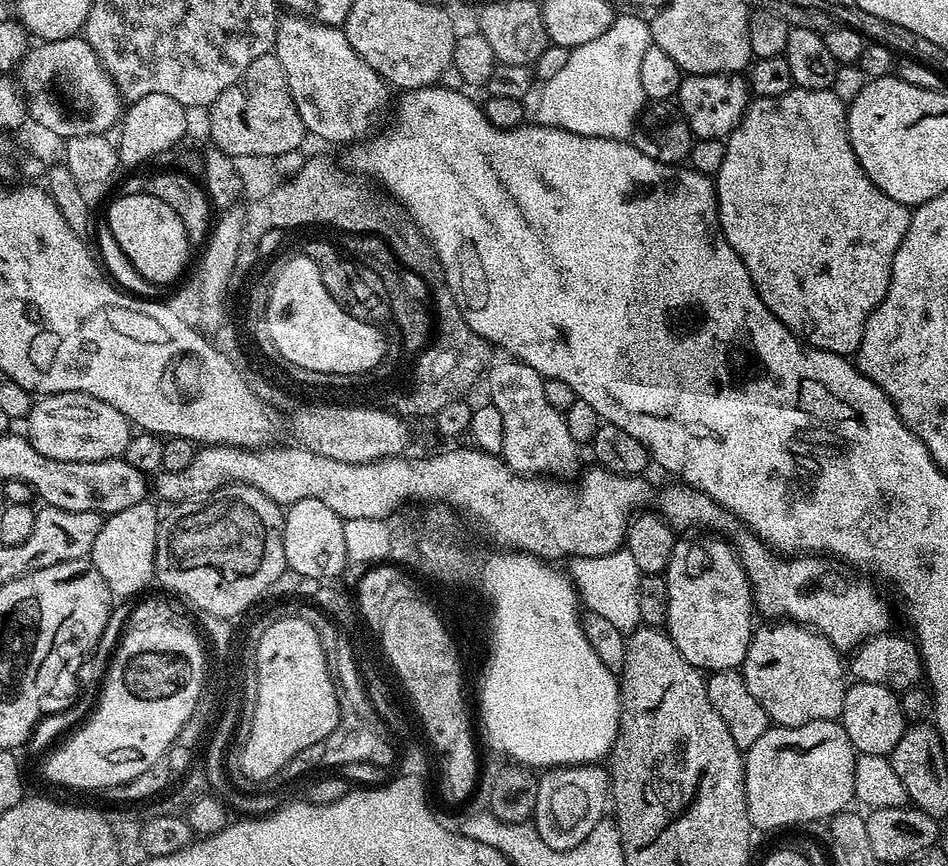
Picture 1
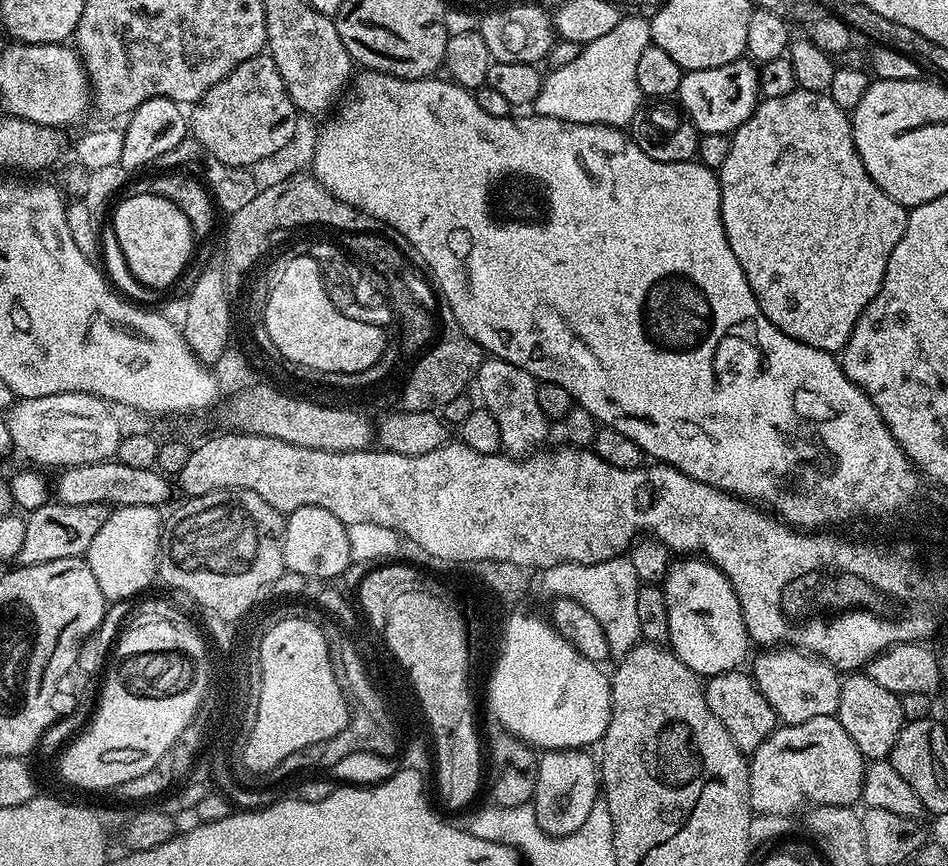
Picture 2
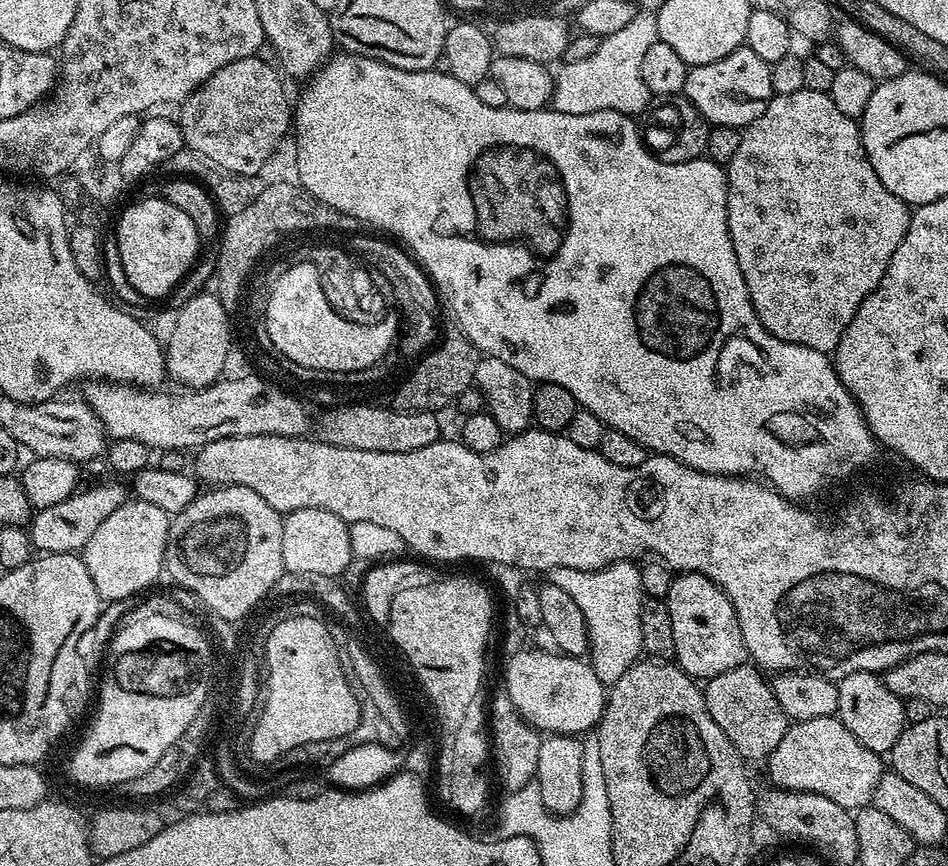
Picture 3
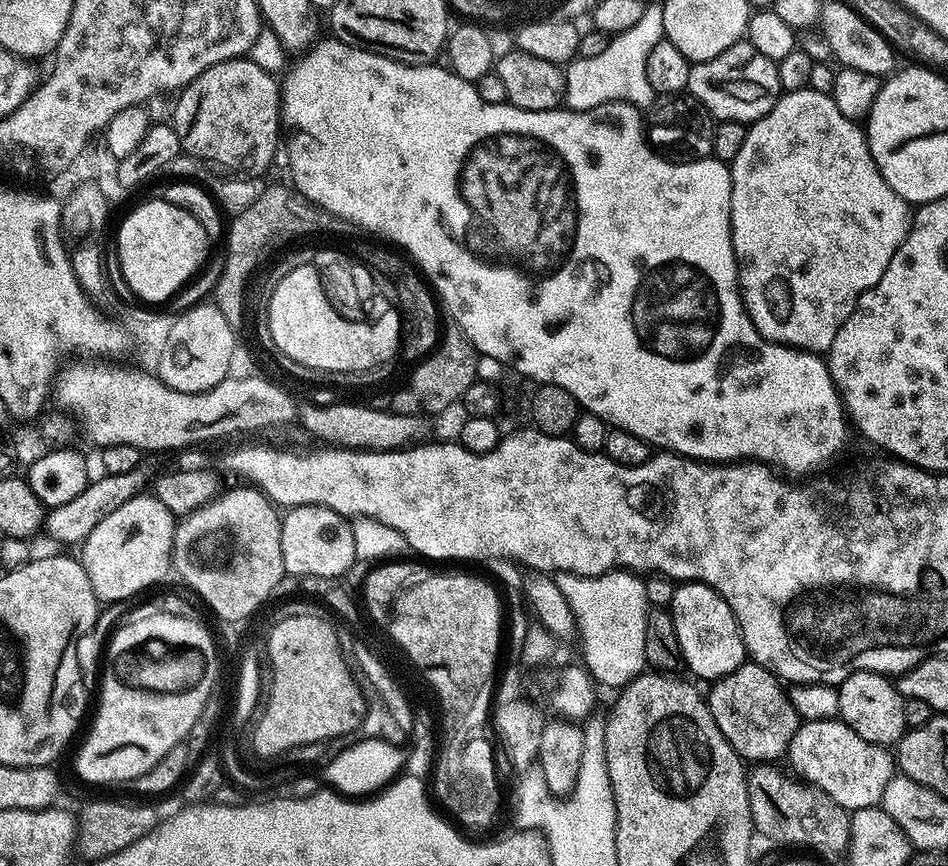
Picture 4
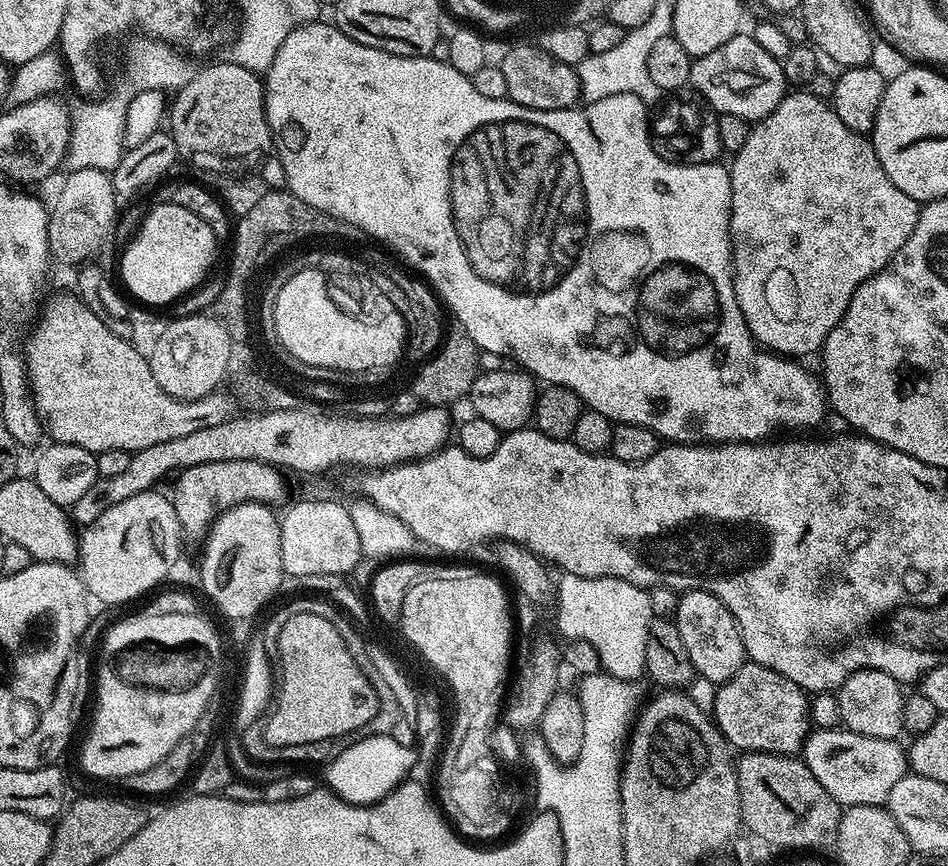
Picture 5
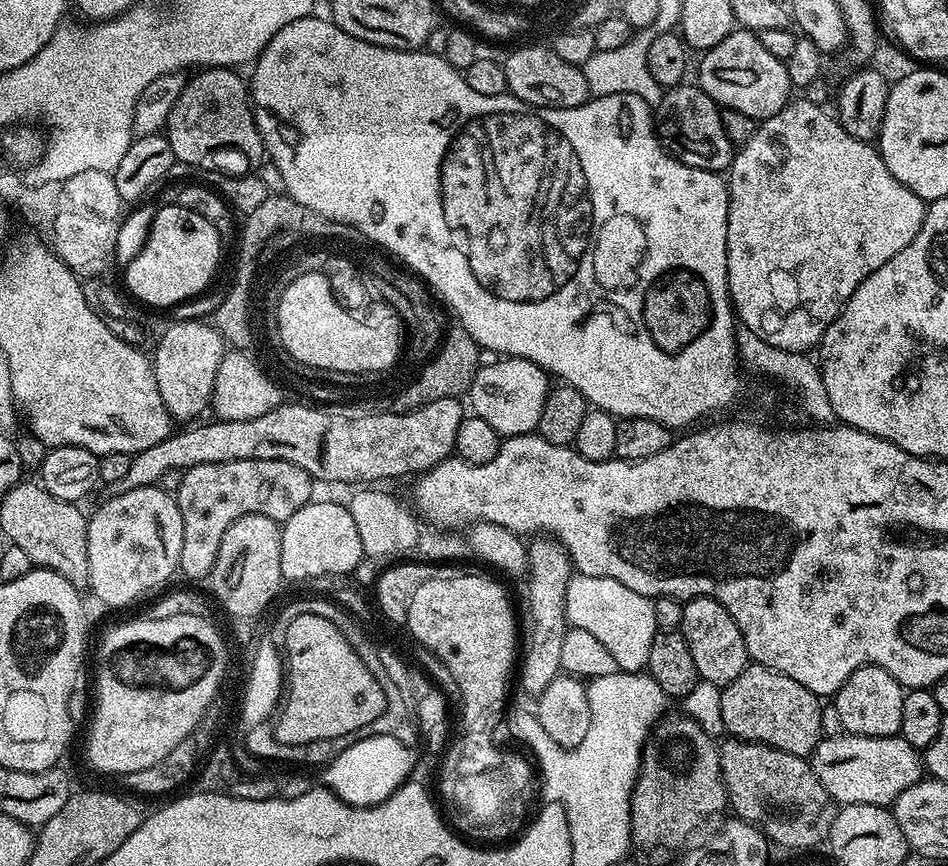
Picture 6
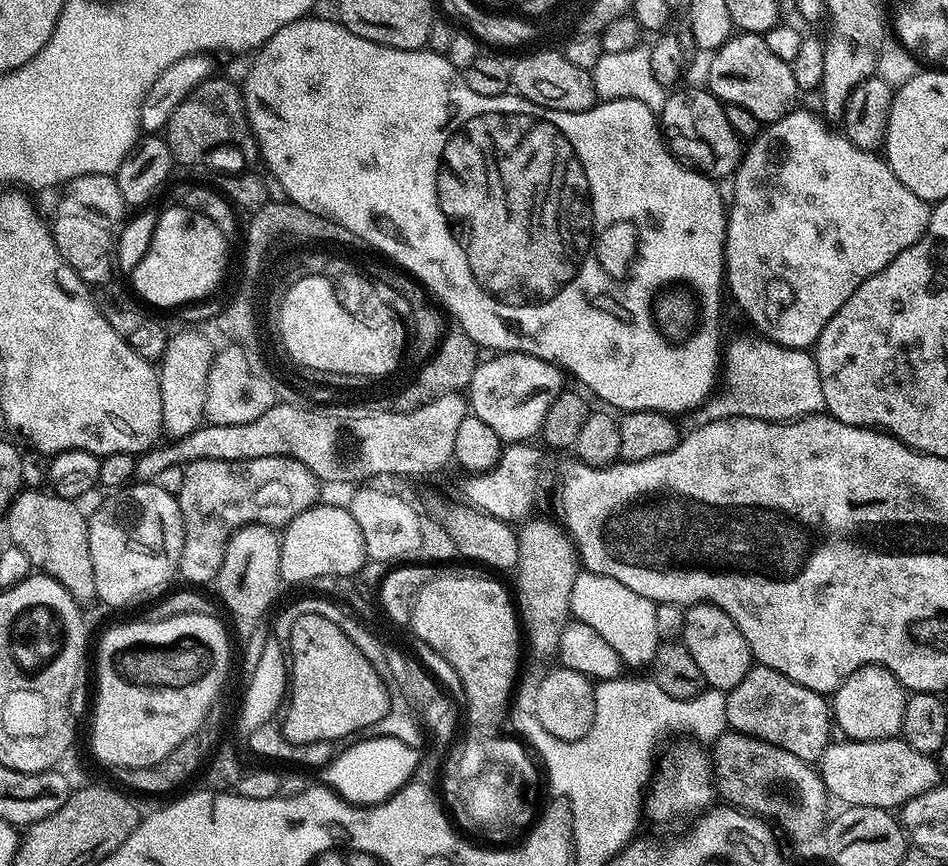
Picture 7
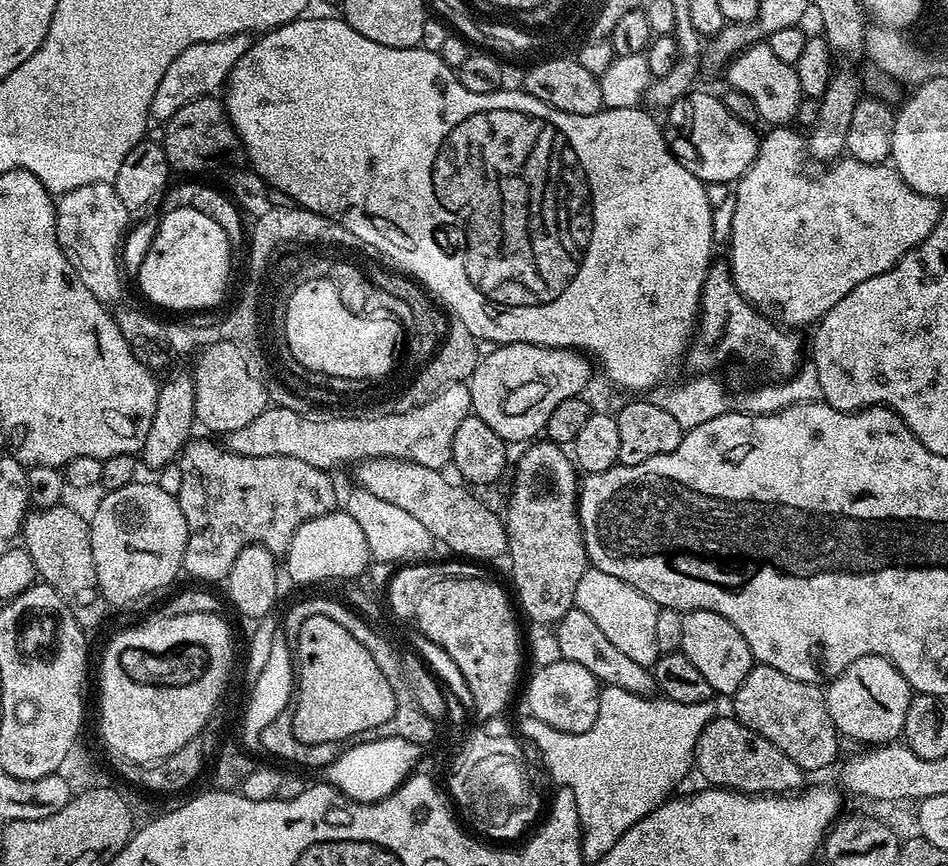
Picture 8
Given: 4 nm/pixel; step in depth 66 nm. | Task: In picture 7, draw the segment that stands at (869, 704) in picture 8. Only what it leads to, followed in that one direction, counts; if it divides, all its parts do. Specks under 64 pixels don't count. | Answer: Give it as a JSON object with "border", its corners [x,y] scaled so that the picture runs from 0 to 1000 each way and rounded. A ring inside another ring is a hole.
{"border":[[[917,767],[915,771],[907,771],[901,778],[897,778],[888,788],[888,792],[882,796],[876,808],[876,821],[880,828],[883,842],[890,844],[889,849],[897,855],[939,855],[949,850],[951,838],[951,820],[956,807],[956,797],[939,778],[926,767]]]}

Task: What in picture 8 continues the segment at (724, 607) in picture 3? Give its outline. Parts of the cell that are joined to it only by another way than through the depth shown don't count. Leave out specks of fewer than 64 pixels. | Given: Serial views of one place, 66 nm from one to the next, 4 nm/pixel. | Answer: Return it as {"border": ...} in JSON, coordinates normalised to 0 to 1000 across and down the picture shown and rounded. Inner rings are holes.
{"border":[[[732,704],[723,707],[719,714],[719,746],[717,752],[732,770],[749,788],[752,800],[771,801],[787,788],[787,778],[795,770],[793,752],[787,746],[787,737],[762,709],[753,704]]]}

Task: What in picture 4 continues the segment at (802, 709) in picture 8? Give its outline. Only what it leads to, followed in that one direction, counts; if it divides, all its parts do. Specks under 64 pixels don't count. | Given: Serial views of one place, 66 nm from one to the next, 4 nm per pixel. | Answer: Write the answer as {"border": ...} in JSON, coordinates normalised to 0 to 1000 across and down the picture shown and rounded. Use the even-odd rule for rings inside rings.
{"border":[[[787,764],[761,785],[754,786],[745,799],[747,819],[757,834],[757,843],[774,861],[786,880],[823,880],[831,872],[831,863],[845,838],[844,826],[838,820],[832,796],[822,781],[803,767]]]}

